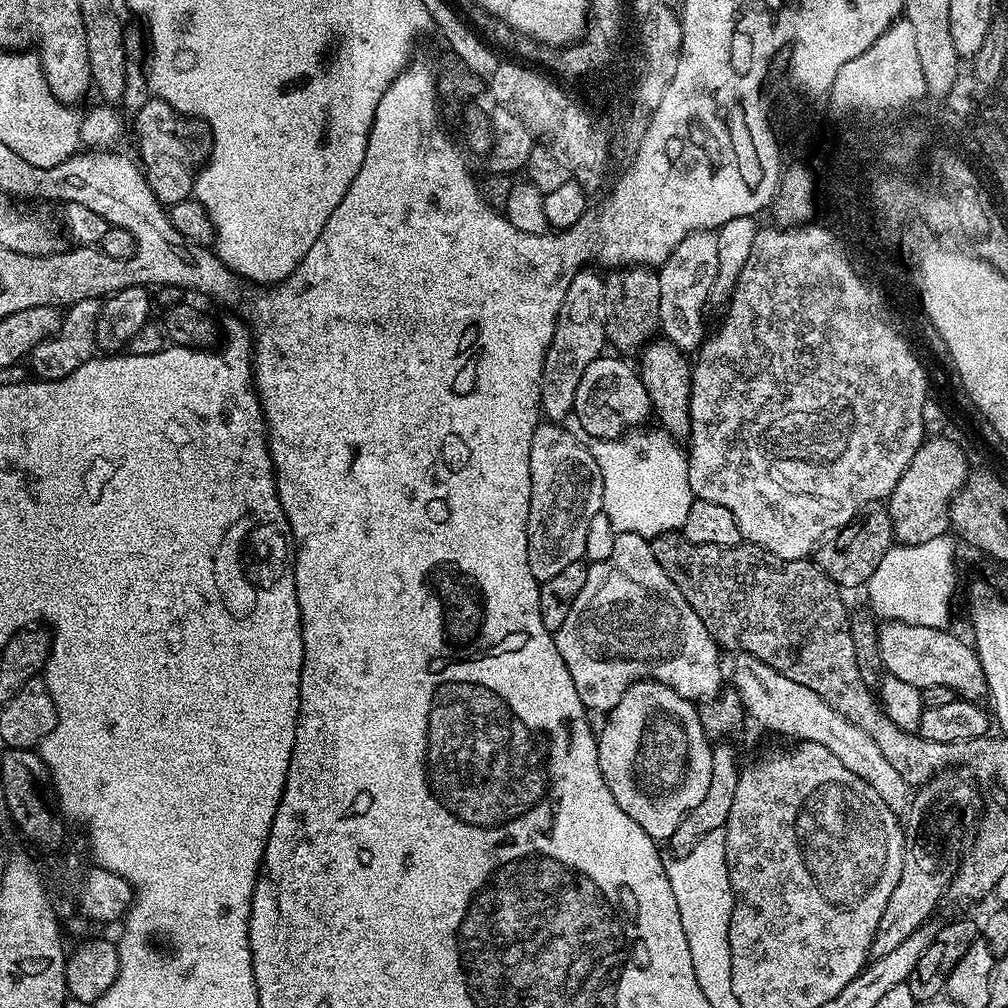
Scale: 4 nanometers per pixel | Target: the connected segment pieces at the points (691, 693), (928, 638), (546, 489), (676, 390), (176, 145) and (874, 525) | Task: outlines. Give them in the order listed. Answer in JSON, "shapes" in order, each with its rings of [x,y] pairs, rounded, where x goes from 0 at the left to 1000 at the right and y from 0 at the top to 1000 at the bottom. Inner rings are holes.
{"shapes":[[[[612,528],[609,535],[611,537],[608,538],[607,545],[604,546],[600,556],[595,556],[592,560],[589,558],[583,560],[581,581],[577,581],[577,589],[573,589],[573,593],[569,593],[569,601],[565,601],[565,610],[563,611],[562,617],[558,617],[558,621],[550,628],[554,649],[558,649],[558,657],[562,657],[562,665],[565,665],[565,673],[569,673],[569,685],[573,685],[573,692],[577,692],[580,703],[587,705],[588,702],[589,705],[596,706],[596,708],[606,706],[609,700],[613,700],[613,692],[617,692],[617,688],[621,688],[623,682],[633,678],[634,675],[652,675],[655,679],[665,681],[665,685],[669,685],[677,692],[688,696],[697,696],[713,689],[716,684],[716,678],[714,678],[715,644],[712,642],[710,634],[700,625],[700,621],[696,621],[696,613],[692,613],[692,609],[688,609],[685,597],[681,597],[681,593],[677,593],[677,585],[673,585],[673,581],[669,581],[669,577],[665,577],[661,565],[657,565],[657,562],[653,562],[653,554],[649,554],[649,546],[644,533],[624,528]]],[[[883,615],[872,620],[874,657],[880,670],[895,673],[895,677],[903,677],[903,681],[914,685],[925,681],[938,681],[948,687],[949,691],[957,694],[971,695],[980,686],[976,675],[976,662],[968,651],[967,642],[956,635],[951,635],[944,625],[924,623],[923,621],[903,621],[899,617]]],[[[537,419],[526,442],[526,482],[524,557],[530,573],[539,577],[580,551],[583,527],[599,503],[597,466],[576,434],[555,420]]],[[[648,335],[634,346],[635,361],[633,368],[637,383],[641,383],[641,391],[647,400],[649,417],[662,429],[668,437],[679,438],[687,432],[685,419],[685,395],[687,394],[687,366],[684,350],[679,349],[669,339],[658,335]],[[684,357],[684,361],[683,361]]],[[[148,97],[143,105],[135,109],[133,117],[135,147],[139,150],[137,159],[146,174],[149,188],[153,188],[164,204],[188,197],[191,193],[194,172],[199,166],[200,152],[204,147],[203,140],[202,143],[198,140],[199,124],[193,118],[180,115],[163,99],[154,97]]],[[[870,498],[854,504],[840,524],[828,529],[824,539],[813,545],[812,559],[827,578],[833,580],[834,584],[842,585],[852,579],[853,582],[860,580],[867,565],[871,565],[871,558],[875,558],[875,554],[886,543],[885,515],[880,503]]]]}

